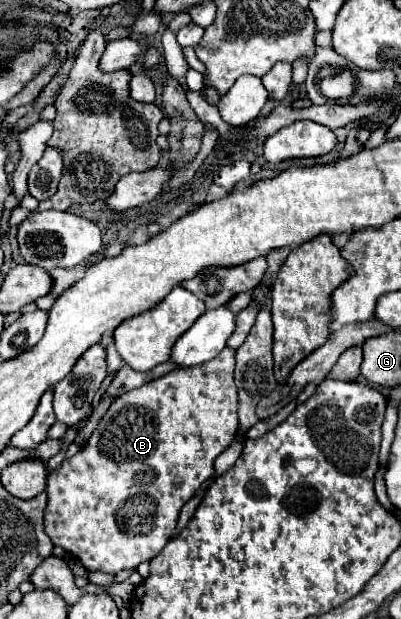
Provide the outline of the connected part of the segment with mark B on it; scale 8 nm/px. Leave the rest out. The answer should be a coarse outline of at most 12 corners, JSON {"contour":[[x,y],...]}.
{"contour":[[235,351],[119,395],[47,477],[87,571],[151,561],[239,427]]}

